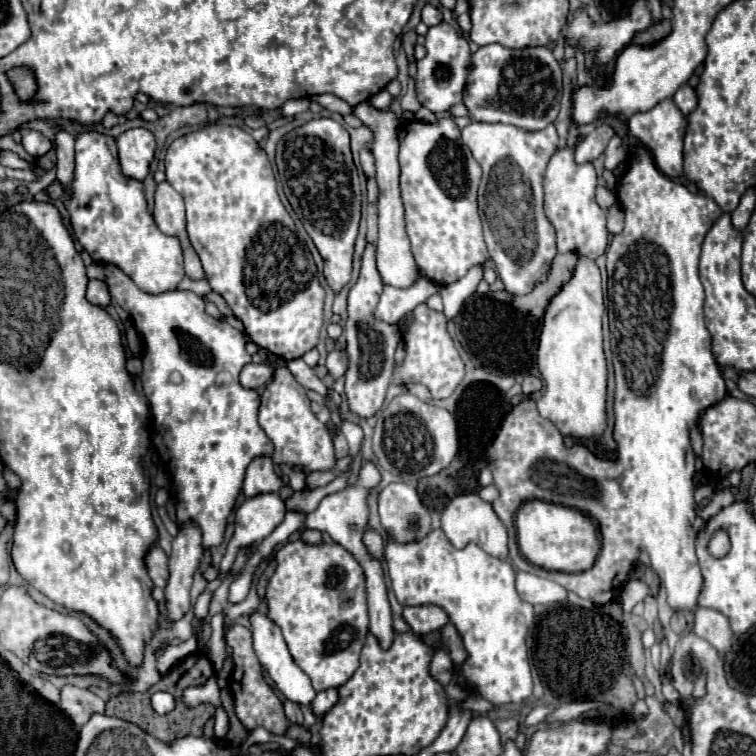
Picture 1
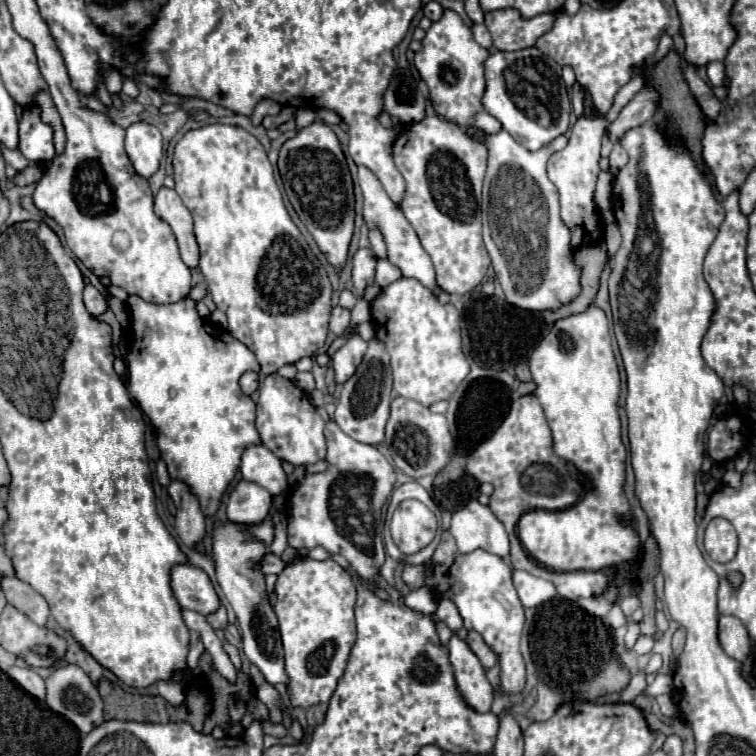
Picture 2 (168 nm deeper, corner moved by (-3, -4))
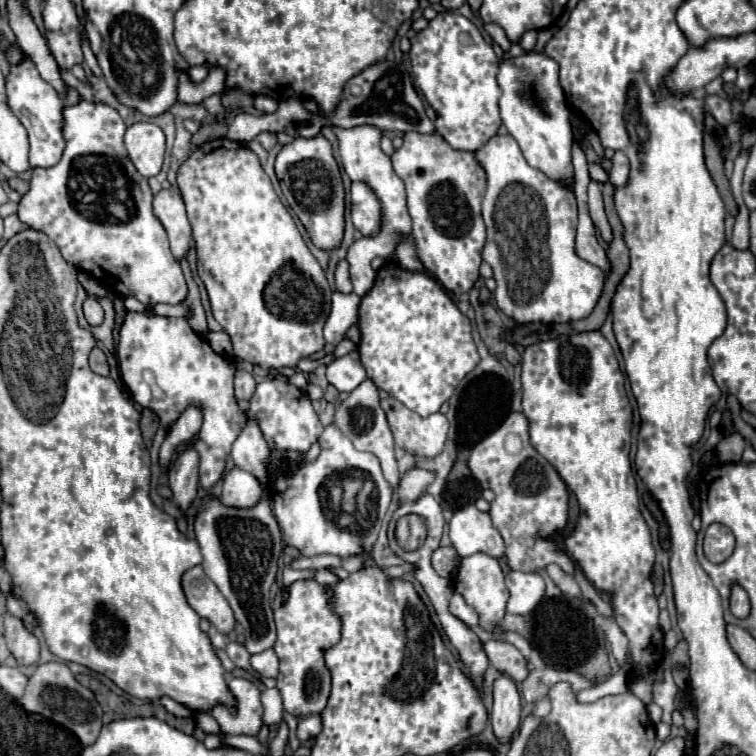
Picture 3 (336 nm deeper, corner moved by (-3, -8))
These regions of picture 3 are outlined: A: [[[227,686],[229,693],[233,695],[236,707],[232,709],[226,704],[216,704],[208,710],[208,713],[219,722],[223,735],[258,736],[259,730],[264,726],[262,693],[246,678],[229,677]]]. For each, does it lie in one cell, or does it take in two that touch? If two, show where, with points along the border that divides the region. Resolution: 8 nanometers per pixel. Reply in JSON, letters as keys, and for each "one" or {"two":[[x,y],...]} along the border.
{"A":"one"}

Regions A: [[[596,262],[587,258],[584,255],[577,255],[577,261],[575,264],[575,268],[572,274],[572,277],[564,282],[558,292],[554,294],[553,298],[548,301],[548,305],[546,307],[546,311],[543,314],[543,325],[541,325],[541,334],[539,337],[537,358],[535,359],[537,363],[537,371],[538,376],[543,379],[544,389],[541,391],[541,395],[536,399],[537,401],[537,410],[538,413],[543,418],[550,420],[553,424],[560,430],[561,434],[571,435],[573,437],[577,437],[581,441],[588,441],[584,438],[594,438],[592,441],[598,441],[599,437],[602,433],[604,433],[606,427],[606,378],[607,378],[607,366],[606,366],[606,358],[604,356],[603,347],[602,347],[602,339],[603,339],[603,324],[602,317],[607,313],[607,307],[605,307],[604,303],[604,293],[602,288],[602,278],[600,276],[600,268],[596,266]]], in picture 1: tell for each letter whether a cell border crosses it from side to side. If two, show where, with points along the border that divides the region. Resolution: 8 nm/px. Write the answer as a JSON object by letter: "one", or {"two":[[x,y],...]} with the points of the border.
{"A":"one"}

